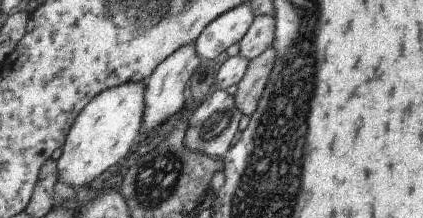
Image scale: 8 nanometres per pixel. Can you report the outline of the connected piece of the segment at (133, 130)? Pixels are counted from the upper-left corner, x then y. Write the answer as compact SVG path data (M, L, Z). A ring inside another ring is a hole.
M143 81L120 84L101 91L82 108L70 126L60 156L55 161L58 180L80 189L126 157L140 135L143 89Z

